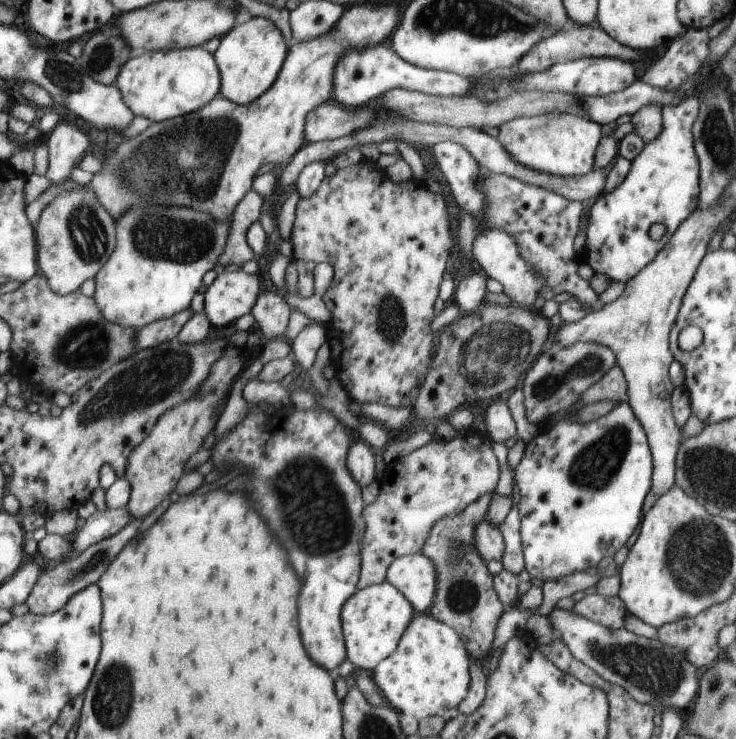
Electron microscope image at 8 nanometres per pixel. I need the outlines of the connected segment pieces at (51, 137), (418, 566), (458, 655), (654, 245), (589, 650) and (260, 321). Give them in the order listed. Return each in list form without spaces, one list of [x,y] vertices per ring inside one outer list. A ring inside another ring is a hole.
[[[60,121],[45,137],[49,152],[46,176],[58,186],[70,180],[70,174],[88,152],[88,136],[78,128]]]
[[[421,552],[404,555],[394,560],[388,567],[385,581],[392,584],[396,590],[403,592],[404,598],[412,604],[412,608],[416,612],[426,612],[434,602],[434,596],[436,596],[436,568],[434,568],[432,560],[426,558]]]
[[[432,615],[412,618],[392,654],[371,671],[374,682],[398,713],[414,716],[418,721],[442,717],[468,696],[470,686],[469,655],[466,643],[453,628]]]
[[[690,96],[677,106],[670,104],[662,109],[662,132],[656,140],[646,142],[642,152],[632,160],[632,166],[624,182],[610,193],[597,197],[590,210],[586,227],[586,244],[581,260],[586,262],[595,274],[604,274],[612,281],[627,283],[632,280],[668,244],[676,228],[696,210],[699,201],[698,157],[694,152],[692,126],[700,112],[697,96]],[[653,224],[664,224],[666,232],[660,240],[652,240],[648,231]]]
[[[552,608],[548,620],[562,642],[568,646],[570,654],[583,662],[590,670],[612,684],[622,686],[640,704],[652,704],[660,708],[686,708],[698,694],[698,668],[686,660],[684,652],[674,646],[661,644],[660,639],[644,638],[630,630],[609,629],[592,622],[584,616],[574,614],[574,610]]]
[[[274,291],[264,292],[257,298],[250,314],[254,316],[255,328],[263,339],[272,340],[285,336],[290,320],[290,307],[282,296],[278,296]]]

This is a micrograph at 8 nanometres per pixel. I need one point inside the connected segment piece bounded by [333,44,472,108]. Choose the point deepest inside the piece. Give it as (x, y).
(359, 77)

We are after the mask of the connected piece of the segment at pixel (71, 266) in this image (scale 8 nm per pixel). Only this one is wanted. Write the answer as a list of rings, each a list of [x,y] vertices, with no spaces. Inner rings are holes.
[[[77,188],[58,194],[41,213],[36,226],[38,240],[38,270],[46,276],[50,284],[50,290],[56,294],[65,295],[76,291],[76,288],[88,280],[94,278],[100,272],[102,266],[108,262],[110,254],[114,252],[117,242],[117,233],[114,228],[115,220],[110,216],[96,194],[90,188]]]

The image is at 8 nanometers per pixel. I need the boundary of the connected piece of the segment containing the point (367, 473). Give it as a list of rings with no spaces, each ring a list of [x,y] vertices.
[[[353,440],[346,454],[346,468],[360,488],[370,485],[376,474],[374,451],[365,442]]]

